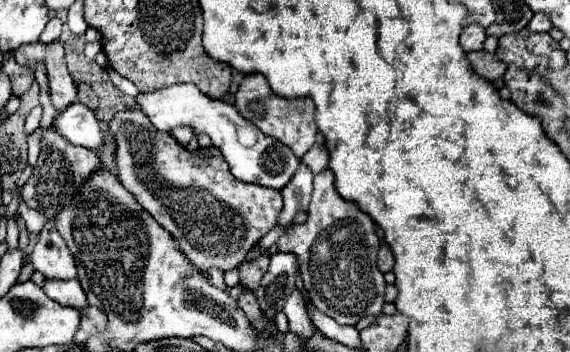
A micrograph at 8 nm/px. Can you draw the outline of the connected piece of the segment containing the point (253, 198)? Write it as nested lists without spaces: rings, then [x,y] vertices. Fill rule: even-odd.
[[[139,108],[117,112],[107,128],[115,140],[115,164],[121,184],[177,240],[189,262],[203,274],[209,268],[223,272],[237,268],[245,262],[247,252],[277,226],[283,210],[281,192],[233,178],[217,148],[189,152],[171,134],[157,132]]]

